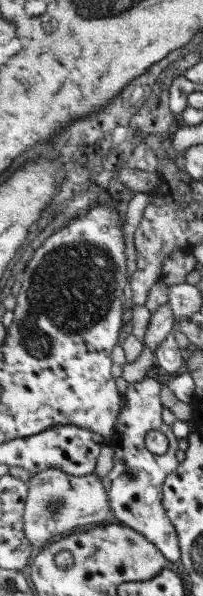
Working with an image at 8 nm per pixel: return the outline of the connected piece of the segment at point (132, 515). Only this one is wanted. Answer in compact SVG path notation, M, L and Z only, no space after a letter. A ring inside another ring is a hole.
M147 378L139 382L129 383L126 395L126 407L122 409L117 421L116 432L109 444L114 449L114 466L104 477L104 485L110 492L111 508L120 523L139 531L148 541L154 542L158 549L172 562L181 561L180 538L166 511L163 497L163 485L166 478L179 467L176 459L178 453L178 436L173 426L166 425L162 419L162 399L160 399L162 384L156 378ZM154 430L168 436L168 453L155 454L149 450L146 436Z

